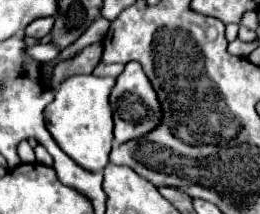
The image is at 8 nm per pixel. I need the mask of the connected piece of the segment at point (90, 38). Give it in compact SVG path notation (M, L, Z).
M98 17L98 19L86 29L86 33L82 33L82 37L78 37L78 41L74 41L74 45L70 45L70 49L60 51L58 61L68 61L68 59L72 59L76 53L80 53L84 47L102 41L104 35L106 35L106 31L108 31L108 27L110 27L110 21Z

